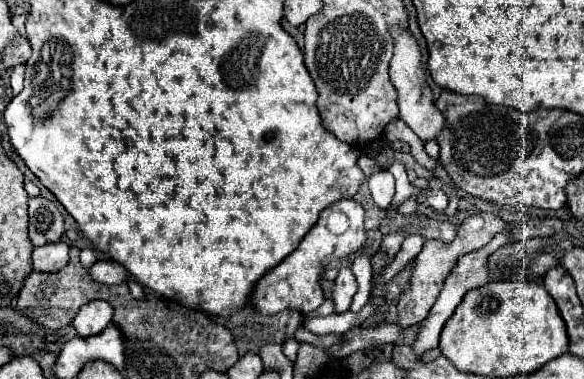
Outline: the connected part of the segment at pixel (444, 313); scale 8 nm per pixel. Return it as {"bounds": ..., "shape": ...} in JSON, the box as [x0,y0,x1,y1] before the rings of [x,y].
{"bounds":[412,229,512,355],"shape":[[[504,229],[502,233],[498,233],[498,235],[496,235],[496,237],[494,237],[494,239],[492,239],[486,247],[478,249],[476,253],[468,253],[468,255],[462,255],[462,257],[460,257],[460,261],[458,261],[456,269],[454,269],[454,271],[452,271],[452,275],[446,279],[444,289],[442,289],[442,293],[438,295],[438,299],[436,299],[436,303],[434,303],[432,311],[430,311],[430,317],[424,321],[420,335],[418,335],[418,339],[414,341],[414,345],[412,345],[412,347],[414,347],[414,351],[416,351],[418,355],[422,355],[424,351],[428,351],[428,349],[432,349],[432,347],[436,347],[436,345],[438,345],[440,331],[442,331],[444,323],[452,317],[454,307],[462,301],[464,293],[466,293],[466,291],[470,291],[470,289],[474,289],[474,287],[480,287],[480,285],[486,285],[486,283],[488,283],[488,279],[490,279],[490,271],[488,271],[488,267],[486,267],[486,259],[488,259],[488,255],[490,255],[490,251],[496,251],[496,249],[504,247],[506,243],[512,243],[512,233],[508,233],[508,229]]]}

